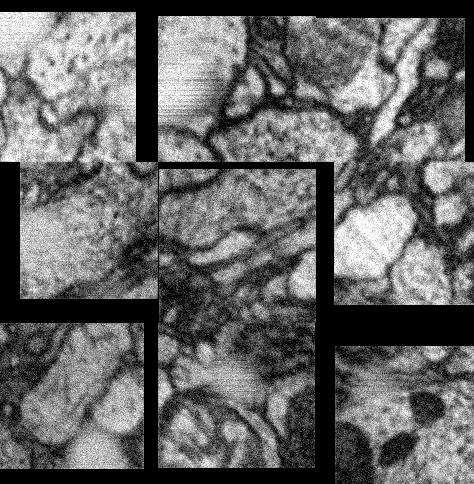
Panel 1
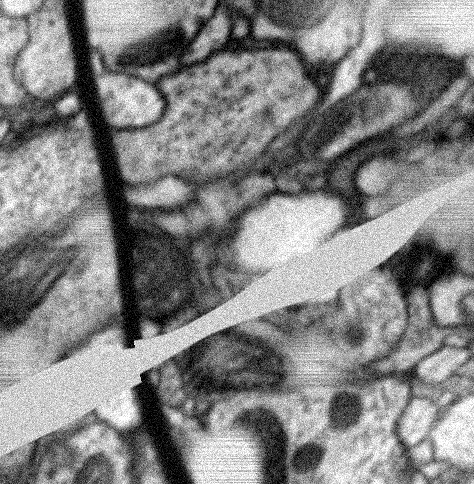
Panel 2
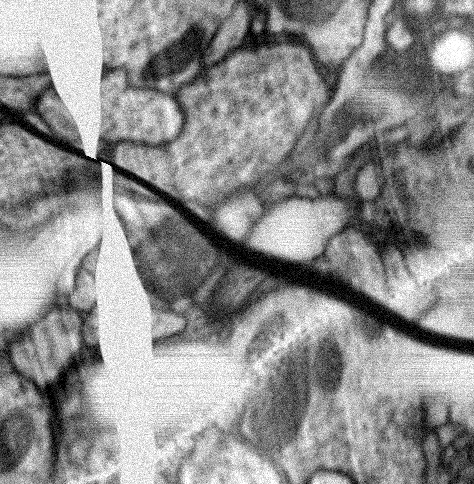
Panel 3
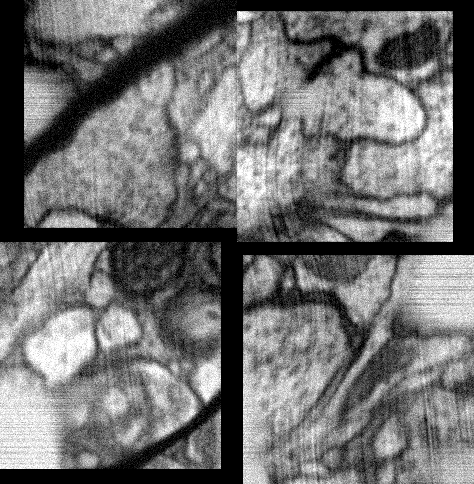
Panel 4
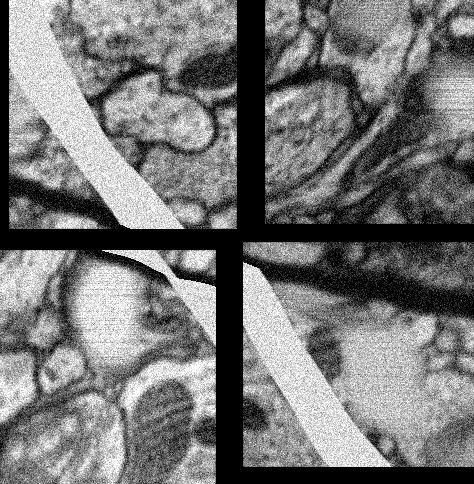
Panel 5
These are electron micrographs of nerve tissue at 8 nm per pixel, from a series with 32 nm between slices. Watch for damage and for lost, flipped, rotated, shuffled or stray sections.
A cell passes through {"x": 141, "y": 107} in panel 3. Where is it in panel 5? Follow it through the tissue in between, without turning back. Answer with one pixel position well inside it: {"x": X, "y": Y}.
{"x": 140, "y": 108}

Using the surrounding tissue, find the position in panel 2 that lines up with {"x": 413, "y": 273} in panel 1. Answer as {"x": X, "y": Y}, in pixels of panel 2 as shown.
{"x": 368, "y": 295}

